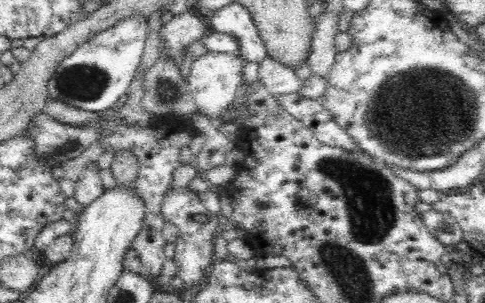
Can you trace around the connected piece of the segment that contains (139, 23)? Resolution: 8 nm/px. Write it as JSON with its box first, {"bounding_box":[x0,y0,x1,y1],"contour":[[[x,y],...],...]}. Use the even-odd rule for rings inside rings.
{"bounding_box":[49,16,150,114],"contour":[[[129,16],[115,27],[93,36],[91,41],[79,45],[75,52],[59,64],[49,79],[49,99],[95,114],[111,109],[129,94],[130,84],[142,61],[145,41],[150,32],[148,21],[138,16]]]}

